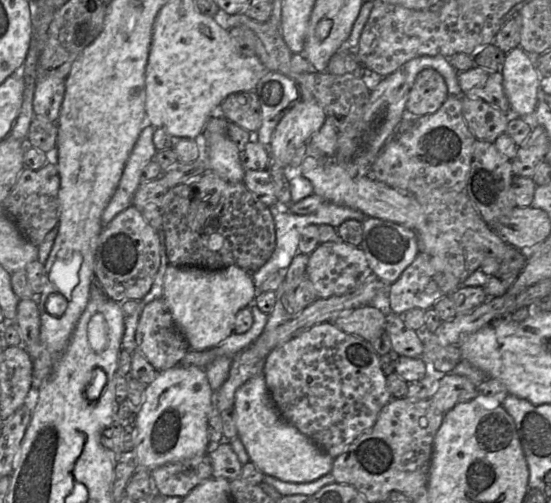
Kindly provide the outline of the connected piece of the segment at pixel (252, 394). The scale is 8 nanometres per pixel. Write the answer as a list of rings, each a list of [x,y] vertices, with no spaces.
[[[263,373],[250,378],[237,389],[234,407],[238,436],[250,461],[263,474],[284,482],[308,483],[331,472],[334,458],[281,417],[271,400]]]

